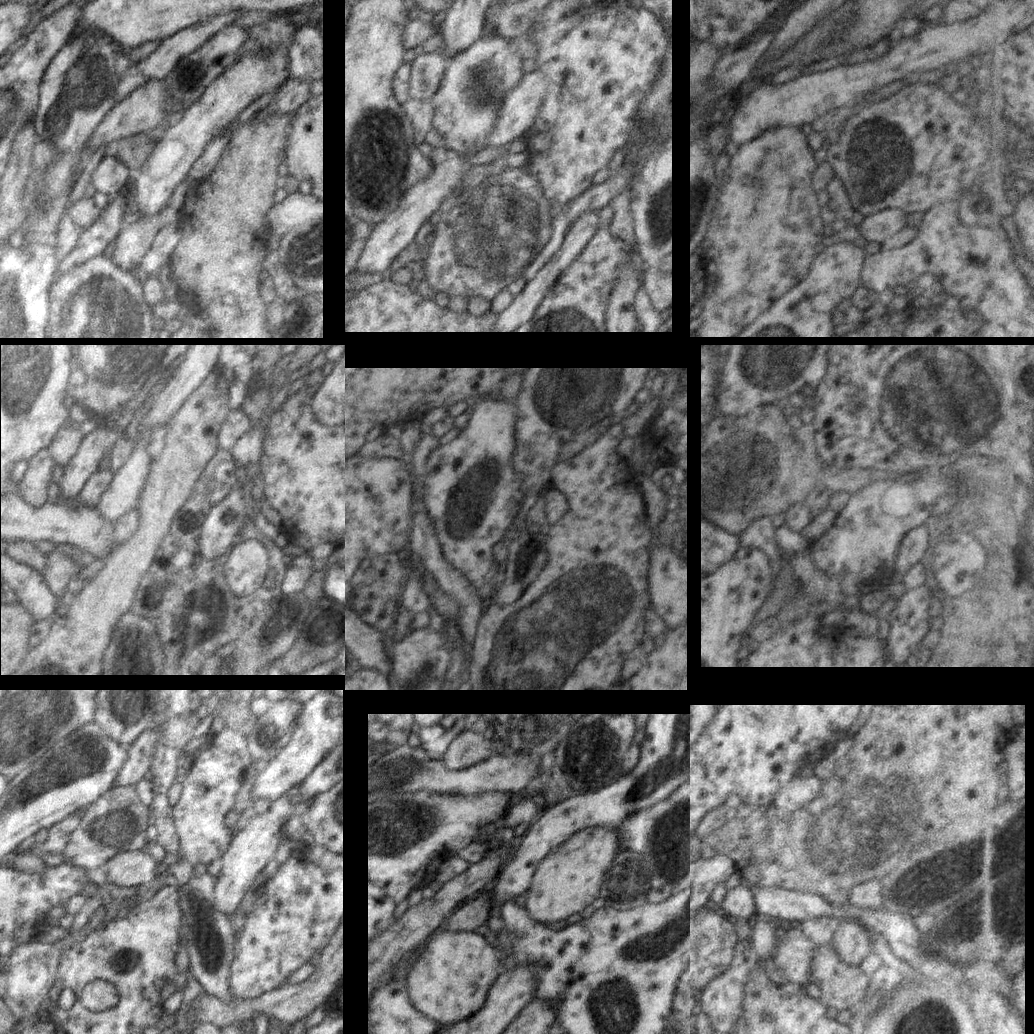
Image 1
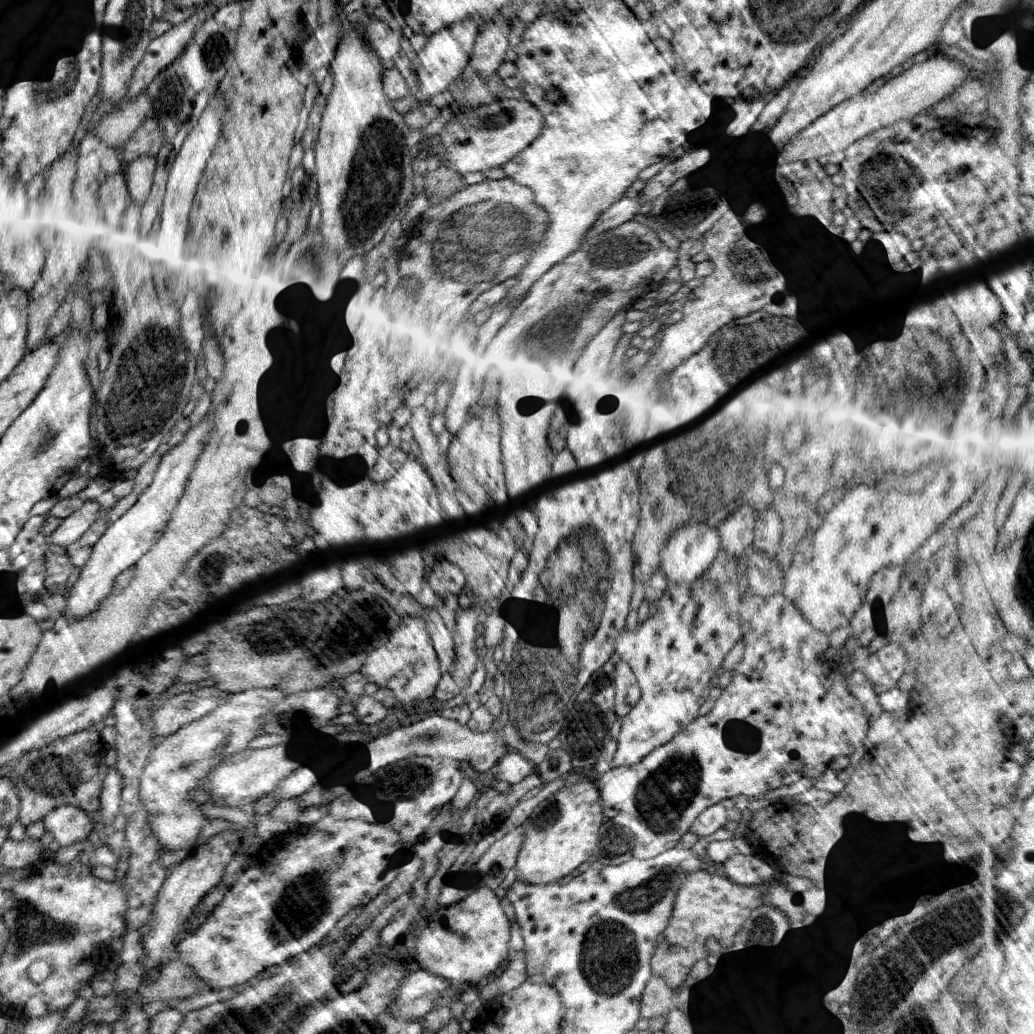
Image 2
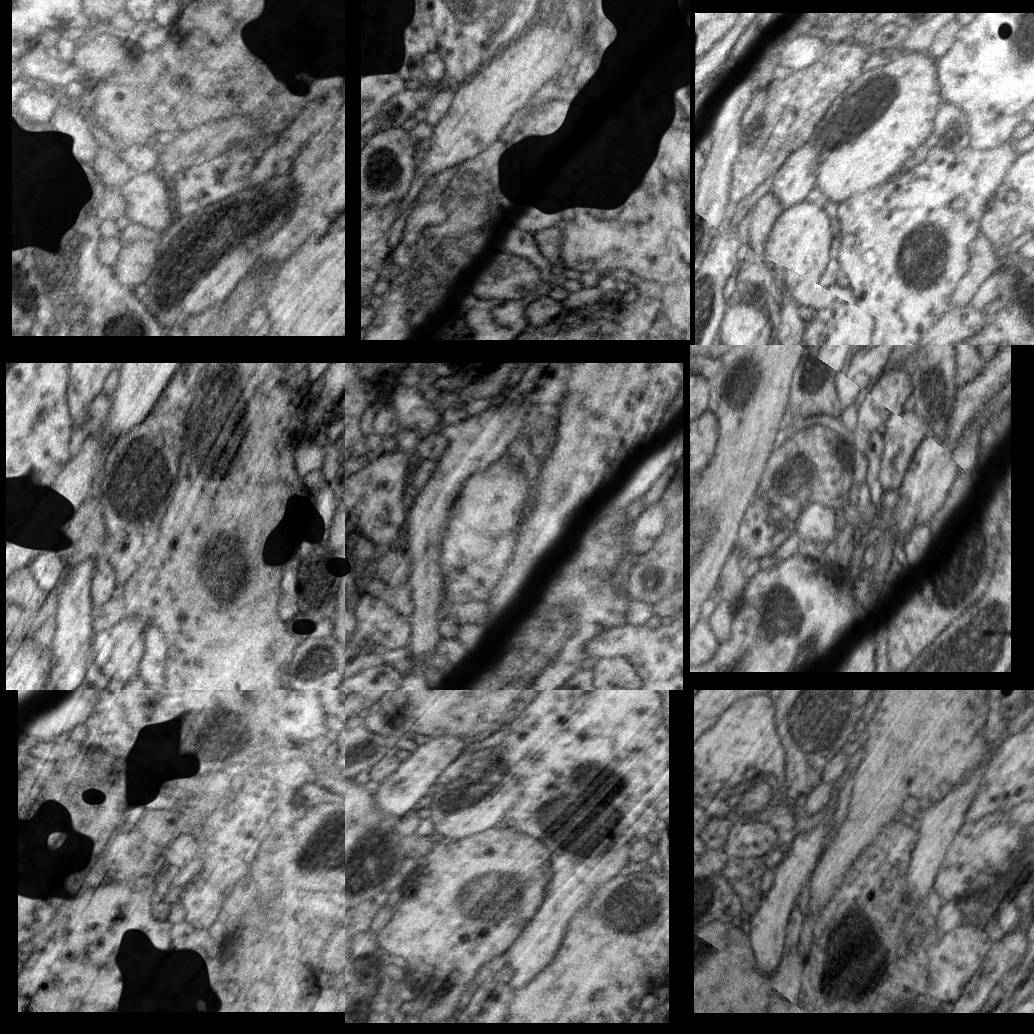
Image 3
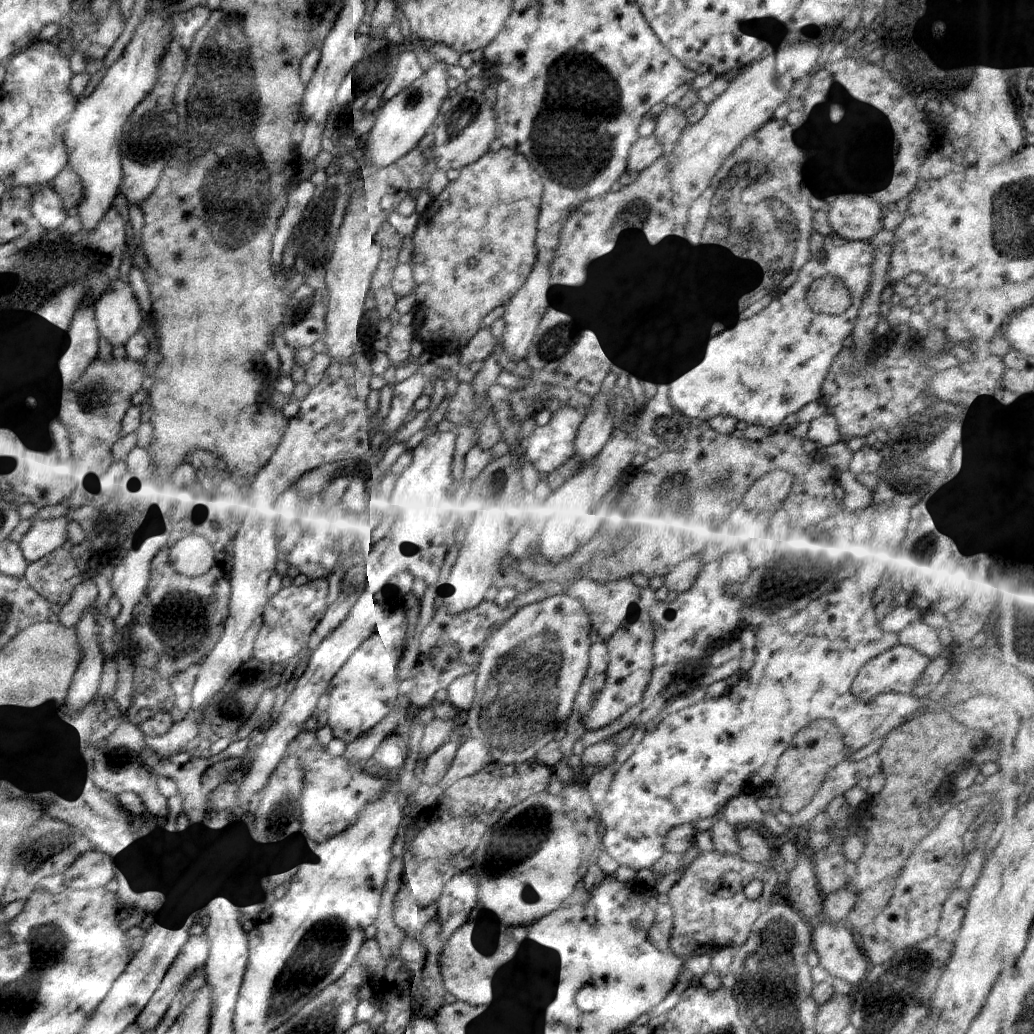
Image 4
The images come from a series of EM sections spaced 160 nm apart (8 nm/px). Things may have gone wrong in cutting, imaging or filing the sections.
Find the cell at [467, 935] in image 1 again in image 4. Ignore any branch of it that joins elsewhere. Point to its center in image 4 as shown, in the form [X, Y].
[477, 964]

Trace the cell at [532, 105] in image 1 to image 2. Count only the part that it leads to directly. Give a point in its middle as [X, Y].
[482, 139]

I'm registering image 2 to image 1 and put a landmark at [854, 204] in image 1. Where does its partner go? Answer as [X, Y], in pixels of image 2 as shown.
[863, 225]

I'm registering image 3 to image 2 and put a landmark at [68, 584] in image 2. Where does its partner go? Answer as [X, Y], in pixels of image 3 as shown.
[761, 898]

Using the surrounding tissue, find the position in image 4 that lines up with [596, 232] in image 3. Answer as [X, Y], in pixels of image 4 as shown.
[912, 238]

